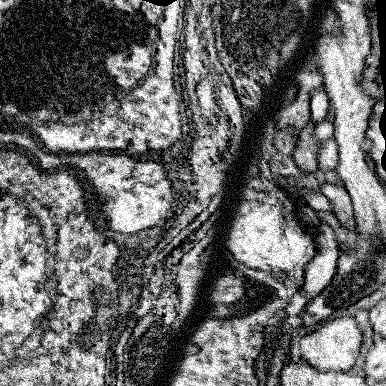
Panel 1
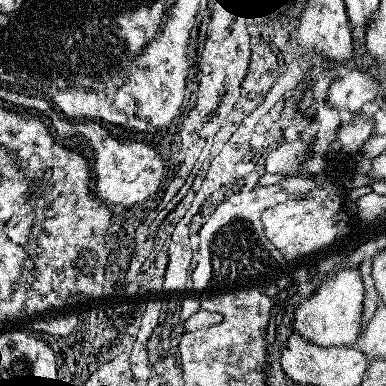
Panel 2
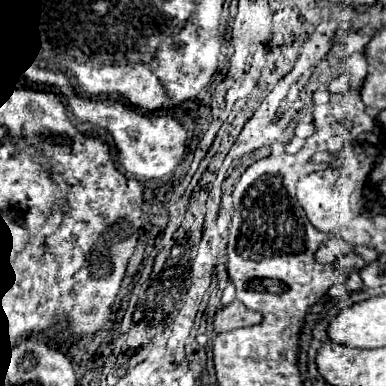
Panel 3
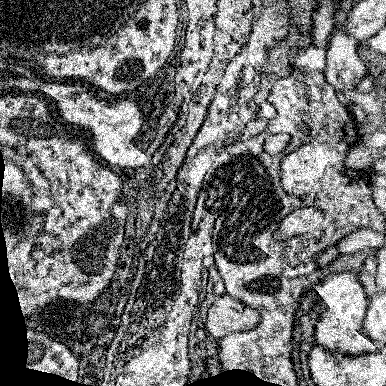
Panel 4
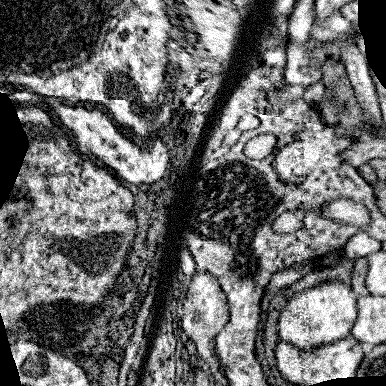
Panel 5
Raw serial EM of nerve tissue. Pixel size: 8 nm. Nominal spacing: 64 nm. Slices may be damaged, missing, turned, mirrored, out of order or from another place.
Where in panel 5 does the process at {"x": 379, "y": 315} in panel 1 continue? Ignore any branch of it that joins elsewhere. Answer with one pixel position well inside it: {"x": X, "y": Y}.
{"x": 383, "y": 274}

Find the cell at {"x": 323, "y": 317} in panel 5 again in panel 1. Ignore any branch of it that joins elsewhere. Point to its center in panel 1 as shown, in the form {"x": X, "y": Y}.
{"x": 334, "y": 349}

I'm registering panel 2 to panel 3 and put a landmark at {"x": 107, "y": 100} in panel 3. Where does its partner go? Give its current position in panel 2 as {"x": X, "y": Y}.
{"x": 86, "y": 129}

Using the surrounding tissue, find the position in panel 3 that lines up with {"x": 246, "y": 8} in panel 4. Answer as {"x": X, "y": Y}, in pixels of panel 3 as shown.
{"x": 295, "y": 34}

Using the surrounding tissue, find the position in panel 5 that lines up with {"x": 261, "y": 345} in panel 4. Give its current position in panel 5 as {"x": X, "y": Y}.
{"x": 231, "y": 344}

